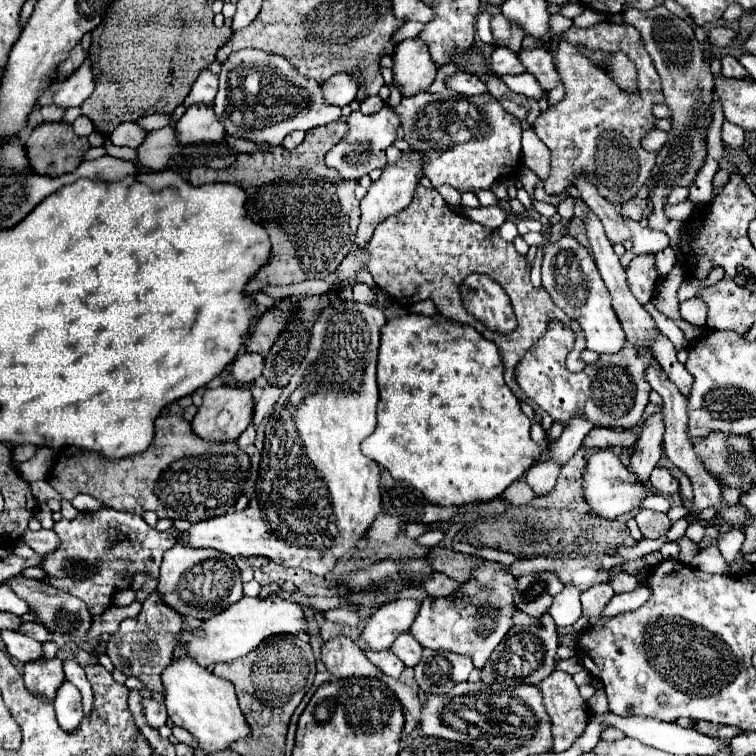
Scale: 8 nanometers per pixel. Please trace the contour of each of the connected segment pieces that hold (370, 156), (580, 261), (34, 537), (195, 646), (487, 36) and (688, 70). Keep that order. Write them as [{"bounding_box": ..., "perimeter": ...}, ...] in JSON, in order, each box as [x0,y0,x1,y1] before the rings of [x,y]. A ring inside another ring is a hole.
[{"bounding_box":[325,107,401,179],"perimeter":[[[383,107],[381,111],[373,115],[363,115],[361,111],[353,111],[349,117],[349,133],[345,139],[341,139],[333,149],[327,153],[325,163],[327,167],[339,171],[343,179],[361,179],[363,175],[369,175],[373,169],[385,167],[385,151],[397,137],[397,127],[401,121],[397,119],[395,111],[389,107]]]},{"bounding_box":[543,235,625,355],"perimeter":[[[569,235],[557,243],[549,241],[543,249],[543,287],[549,291],[557,307],[561,307],[569,317],[581,323],[587,339],[587,349],[607,355],[621,351],[621,347],[625,345],[625,333],[613,311],[609,291],[605,291],[605,283],[601,275],[597,275],[597,267],[589,251]]]},{"bounding_box":[19,529,59,555],"perimeter":[[[25,529],[19,541],[23,541],[27,547],[31,547],[39,555],[53,553],[59,545],[59,537],[55,535],[55,531],[47,531],[47,529],[39,529],[39,531]]]},{"bounding_box":[181,593,309,667],"perimeter":[[[273,593],[267,599],[243,597],[241,601],[233,603],[223,613],[207,619],[203,623],[205,637],[195,637],[193,631],[187,625],[183,629],[185,631],[181,635],[183,635],[185,647],[187,647],[187,655],[193,657],[201,667],[211,667],[213,663],[233,661],[237,657],[243,657],[251,651],[255,651],[269,637],[299,635],[299,633],[305,633],[309,627],[307,627],[307,619],[305,619],[303,609],[299,607],[299,603],[287,601],[281,595]]]},{"bounding_box":[477,11,493,45],"perimeter":[[[483,11],[483,13],[479,13],[477,15],[477,35],[479,37],[483,37],[483,43],[493,45],[493,29],[491,29],[491,15],[487,13],[487,11]]]},{"bounding_box":[623,5,713,209],"perimeter":[[[659,5],[651,11],[627,9],[623,11],[623,23],[635,27],[641,37],[643,45],[663,81],[663,95],[667,107],[673,111],[673,131],[669,133],[667,145],[659,151],[657,163],[653,169],[649,191],[653,193],[655,209],[663,207],[663,199],[673,187],[689,187],[705,163],[705,141],[703,135],[711,123],[711,93],[713,93],[713,75],[709,71],[709,63],[703,59],[703,45],[695,39],[693,29],[679,17],[675,17],[667,7]],[[703,101],[707,105],[707,113],[703,121],[693,117],[693,105]]]}]

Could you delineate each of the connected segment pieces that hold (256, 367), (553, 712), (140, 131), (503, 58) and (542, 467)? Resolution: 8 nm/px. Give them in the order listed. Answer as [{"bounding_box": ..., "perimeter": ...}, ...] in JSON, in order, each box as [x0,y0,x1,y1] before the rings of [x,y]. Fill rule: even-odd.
[{"bounding_box":[229,353,265,385],"perimeter":[[[241,353],[233,365],[229,367],[233,379],[241,385],[249,385],[253,383],[257,377],[261,377],[265,367],[265,357],[259,353]]]},{"bounding_box":[543,671,589,751],"perimeter":[[[553,671],[545,679],[543,701],[553,721],[553,751],[565,751],[589,721],[586,701],[569,673]]]},{"bounding_box":[111,123,147,149],"perimeter":[[[121,123],[113,133],[111,133],[111,143],[113,145],[125,145],[125,147],[133,147],[137,149],[145,137],[147,137],[147,129],[139,127],[137,123]]]},{"bounding_box":[491,47,525,75],"perimeter":[[[497,47],[495,53],[491,55],[491,71],[495,75],[517,75],[517,73],[525,73],[525,67],[519,63],[517,53],[509,51],[509,47]]]},{"bounding_box":[525,461,561,495],"perimeter":[[[543,461],[543,463],[537,463],[533,465],[527,475],[525,475],[525,481],[529,483],[529,487],[537,493],[537,495],[545,495],[553,485],[555,485],[555,479],[559,475],[559,469],[561,465],[559,463],[553,463],[553,461]]]}]

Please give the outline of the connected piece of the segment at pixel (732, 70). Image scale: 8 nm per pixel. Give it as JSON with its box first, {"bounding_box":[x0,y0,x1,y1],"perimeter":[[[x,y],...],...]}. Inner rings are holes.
{"bounding_box":[721,55,747,79],"perimeter":[[[723,55],[721,57],[721,65],[723,65],[723,75],[725,77],[733,77],[733,79],[739,77],[739,79],[743,79],[747,75],[743,65],[735,57],[731,57],[731,55]]]}

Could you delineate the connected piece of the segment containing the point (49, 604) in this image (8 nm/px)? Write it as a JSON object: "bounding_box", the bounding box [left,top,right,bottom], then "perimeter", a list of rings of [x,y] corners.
{"bounding_box":[7,577,91,637],"perimeter":[[[13,577],[7,581],[7,585],[17,591],[17,595],[21,595],[21,599],[25,599],[31,607],[31,611],[37,613],[37,619],[53,633],[53,635],[61,635],[61,633],[69,633],[73,637],[85,637],[91,629],[91,613],[85,607],[85,603],[69,593],[61,593],[55,587],[49,587],[37,579],[25,579],[25,577]]]}

